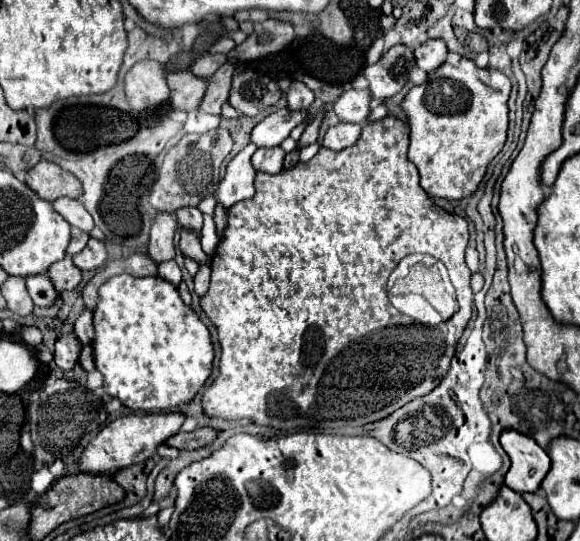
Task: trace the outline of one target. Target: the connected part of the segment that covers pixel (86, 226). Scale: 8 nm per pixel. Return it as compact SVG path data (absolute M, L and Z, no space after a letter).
M58 198L52 202L54 210L74 228L82 230L82 232L90 232L94 228L92 216L88 214L88 210L84 208L82 200L70 200L70 198Z

